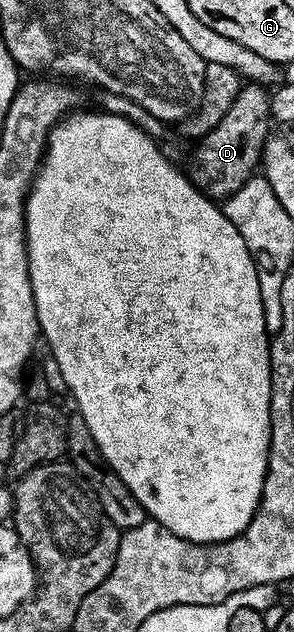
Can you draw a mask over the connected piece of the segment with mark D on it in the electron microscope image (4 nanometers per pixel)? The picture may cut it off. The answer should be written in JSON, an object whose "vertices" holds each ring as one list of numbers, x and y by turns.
{"vertices":[[245,83,238,90,238,98,234,98,234,106,226,110,226,116,218,122,214,130,210,130,199,140,195,141,192,157,188,160,186,175,200,191,220,202,237,192,243,184,254,175,262,160,262,145,269,135,270,129,270,92,263,84]]}

